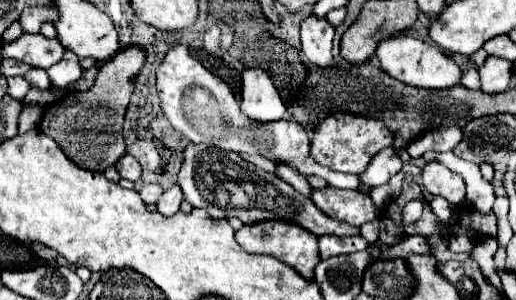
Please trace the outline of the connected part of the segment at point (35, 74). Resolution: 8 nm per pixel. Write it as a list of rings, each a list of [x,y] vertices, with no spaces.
[[[30,69],[30,73],[26,73],[24,79],[28,79],[30,85],[40,87],[40,89],[48,89],[50,87],[50,79],[46,77],[44,69]]]

